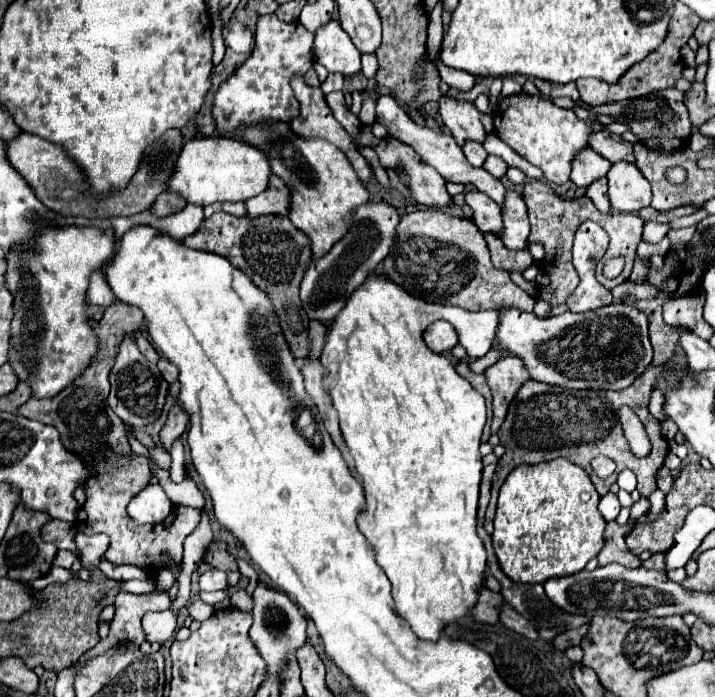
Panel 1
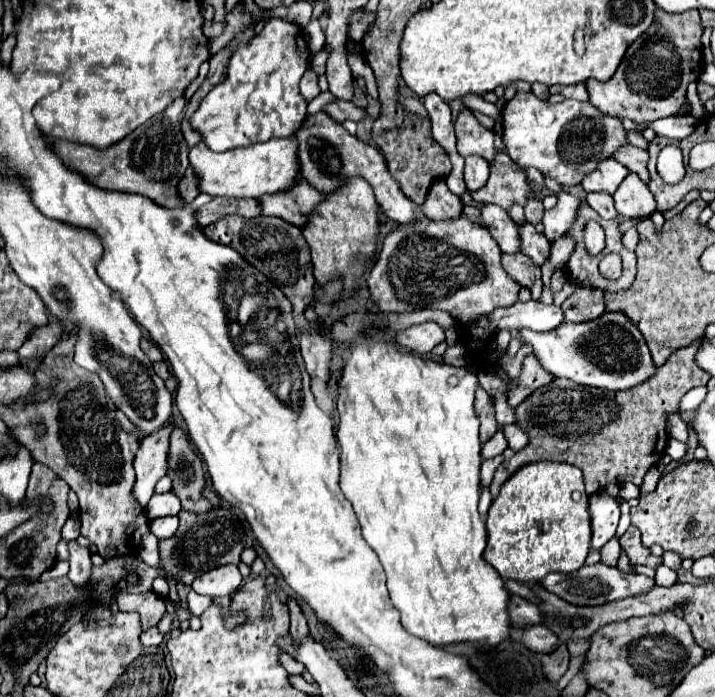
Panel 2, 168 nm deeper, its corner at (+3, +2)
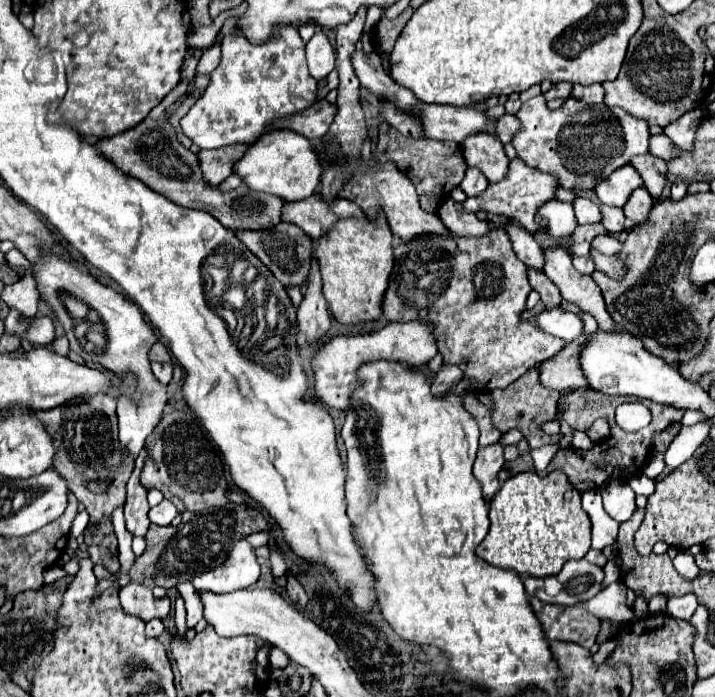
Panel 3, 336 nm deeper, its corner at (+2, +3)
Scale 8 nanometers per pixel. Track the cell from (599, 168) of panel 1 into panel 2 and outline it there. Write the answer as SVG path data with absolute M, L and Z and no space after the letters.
M603 159L597 163L597 169L587 173L581 181L585 191L605 191L605 193L615 193L615 189L619 187L619 183L623 181L623 177L629 171L617 163L615 159Z

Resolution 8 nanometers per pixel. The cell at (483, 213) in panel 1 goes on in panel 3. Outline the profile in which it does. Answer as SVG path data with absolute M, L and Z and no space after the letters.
M510 222L508 228L506 228L510 240L514 242L514 252L516 256L528 264L530 268L536 268L536 270L542 270L544 268L544 250L536 244L536 240L532 238L532 234L522 228L520 224L516 222Z

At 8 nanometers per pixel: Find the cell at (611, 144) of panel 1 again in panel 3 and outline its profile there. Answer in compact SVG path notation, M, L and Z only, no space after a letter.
M648 154L648 156L636 156L632 166L638 170L638 174L644 180L644 188L654 196L660 198L664 186L666 186L666 162Z

